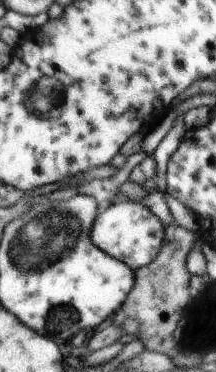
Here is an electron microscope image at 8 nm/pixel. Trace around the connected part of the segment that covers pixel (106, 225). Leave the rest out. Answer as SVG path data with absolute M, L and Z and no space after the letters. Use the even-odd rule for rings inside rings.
M129 200L119 203L113 201L103 207L91 232L92 240L98 248L124 261L136 271L155 262L163 248L166 236L165 224L150 207Z

